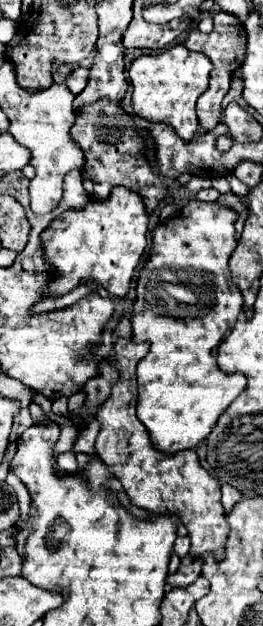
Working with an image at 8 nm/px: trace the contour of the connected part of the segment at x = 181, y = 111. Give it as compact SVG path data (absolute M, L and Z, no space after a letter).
M177 44L161 54L143 54L133 60L129 78L133 84L133 112L153 122L167 122L183 140L191 140L199 128L195 114L197 98L207 90L211 60L201 52L191 52Z

